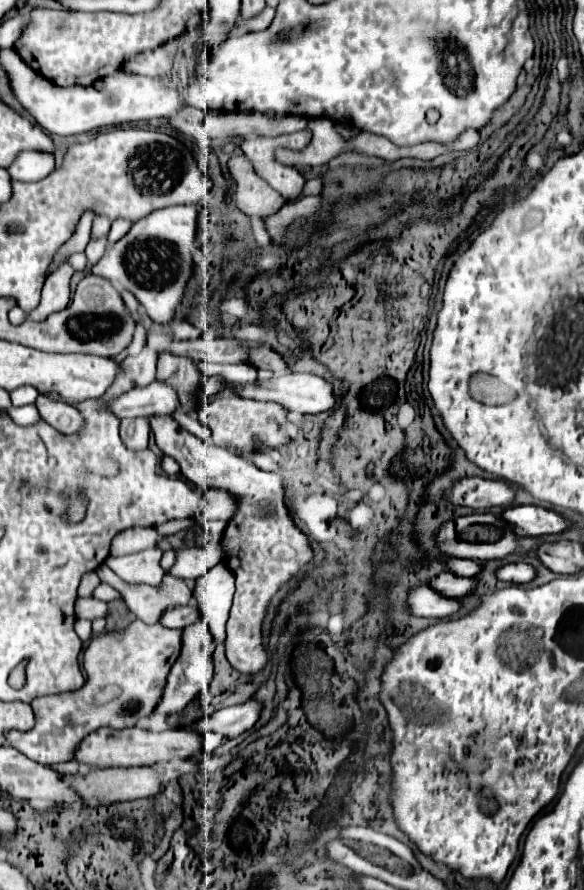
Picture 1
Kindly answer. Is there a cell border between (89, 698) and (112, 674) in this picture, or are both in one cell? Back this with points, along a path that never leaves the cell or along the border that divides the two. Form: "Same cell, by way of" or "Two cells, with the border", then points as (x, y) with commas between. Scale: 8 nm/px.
Same cell, by way of (88, 697)

